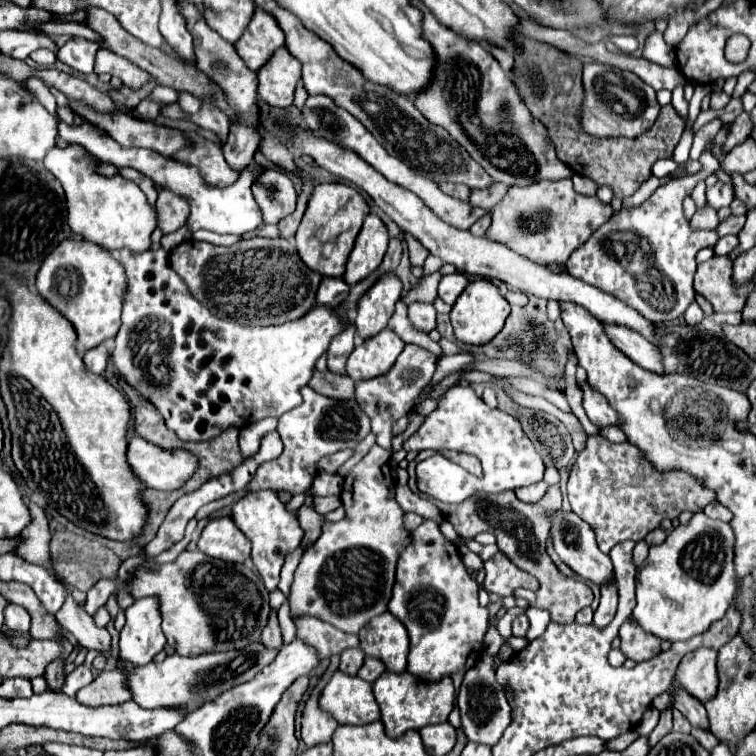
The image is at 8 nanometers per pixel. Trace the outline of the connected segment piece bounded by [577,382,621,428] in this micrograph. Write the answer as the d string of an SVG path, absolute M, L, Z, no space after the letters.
M577 382L577 386L583 390L583 410L595 426L607 428L621 424L619 414L611 408L611 404L607 402L607 398L603 398L603 394L593 390L589 382Z

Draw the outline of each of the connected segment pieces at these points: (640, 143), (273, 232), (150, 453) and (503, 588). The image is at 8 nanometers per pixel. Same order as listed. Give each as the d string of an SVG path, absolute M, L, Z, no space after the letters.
M513 36L515 40L515 66L513 66L513 84L517 94L531 110L531 116L541 120L549 132L549 138L555 146L557 158L567 164L575 174L595 180L599 186L609 184L615 196L631 196L649 176L651 166L659 158L671 158L673 150L685 130L683 118L673 110L673 106L661 108L657 122L643 134L635 138L597 138L587 134L579 122L579 110L583 104L583 82L581 70L583 62L575 56L569 56L551 44L543 44L531 38Z
M276 224L272 225L261 225L257 228L257 230L253 230L252 232L245 233L243 235L243 239L250 239L255 236L266 237L266 238L278 238L279 231Z
M135 436L129 442L129 464L147 488L177 490L199 468L199 460L185 448L161 448Z
M497 552L491 560L483 564L485 570L485 590L495 594L513 594L517 588L537 590L537 578L519 570L507 556Z

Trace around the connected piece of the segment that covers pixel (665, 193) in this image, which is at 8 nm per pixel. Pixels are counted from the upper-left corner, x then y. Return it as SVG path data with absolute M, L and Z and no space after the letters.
M711 152L699 157L703 170L681 180L671 180L659 186L641 206L621 208L615 212L591 238L581 244L567 260L567 270L573 277L597 286L603 292L615 294L629 306L635 306L651 322L673 322L695 300L693 276L695 254L701 248L713 246L727 234L739 234L745 224L745 216L729 216L715 230L693 230L683 216L683 198L691 194L699 180L705 180L719 168L719 162Z

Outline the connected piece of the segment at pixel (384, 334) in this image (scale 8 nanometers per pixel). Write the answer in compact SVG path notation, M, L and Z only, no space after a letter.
M385 328L351 352L345 370L355 382L377 378L389 372L403 348L405 342L393 330Z

